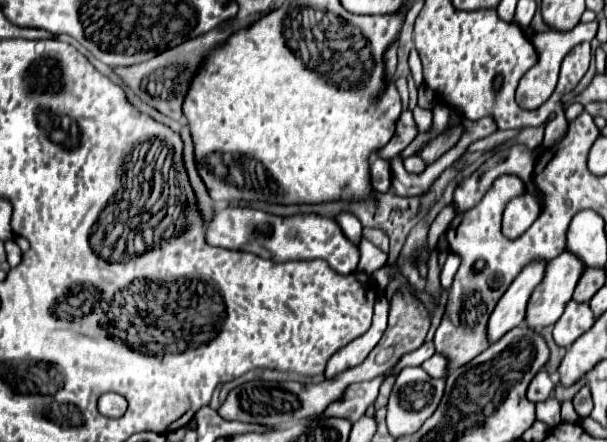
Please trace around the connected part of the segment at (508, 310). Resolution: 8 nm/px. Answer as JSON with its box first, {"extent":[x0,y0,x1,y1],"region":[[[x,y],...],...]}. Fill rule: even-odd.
{"extent":[486,261,546,343],"region":[[[540,261],[530,263],[524,273],[520,273],[500,297],[486,325],[488,343],[496,343],[502,335],[506,335],[510,329],[518,327],[524,321],[524,307],[528,303],[528,295],[532,295],[532,287],[540,283],[540,277],[544,277],[544,267],[546,263]]]}

